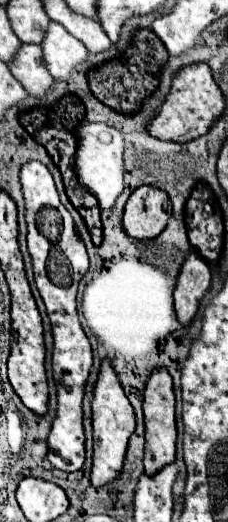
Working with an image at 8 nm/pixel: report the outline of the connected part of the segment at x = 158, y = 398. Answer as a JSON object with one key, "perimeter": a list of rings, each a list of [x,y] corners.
{"perimeter":[[[166,367],[154,369],[146,381],[144,389],[144,425],[146,425],[146,447],[144,447],[144,467],[148,475],[154,475],[164,465],[174,463],[176,445],[176,421],[174,421],[174,391],[172,377]]]}

